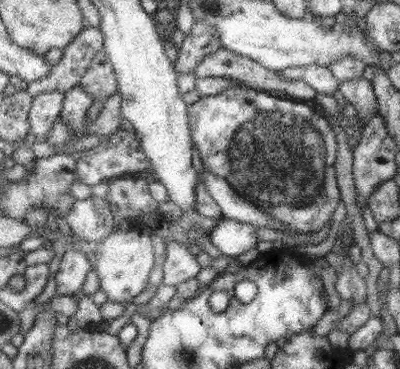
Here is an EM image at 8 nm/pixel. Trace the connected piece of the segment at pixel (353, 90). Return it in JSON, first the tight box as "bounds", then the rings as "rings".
{"bounds":[338,77,378,124],"rings":[[[363,77],[353,80],[346,80],[338,84],[338,90],[346,100],[345,102],[352,104],[357,111],[355,118],[366,124],[373,116],[378,114],[378,106],[371,88],[371,82]]]}

